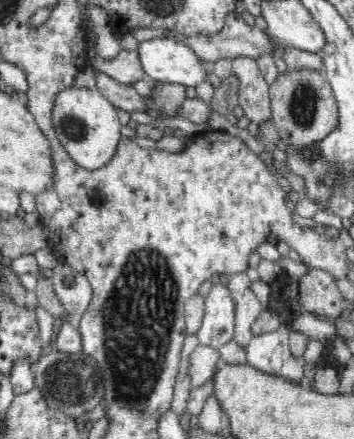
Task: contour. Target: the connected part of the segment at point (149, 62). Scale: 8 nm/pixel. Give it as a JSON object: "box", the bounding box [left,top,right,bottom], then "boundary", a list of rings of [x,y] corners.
{"box":[137,39,212,87],"boundary":[[[142,39],[137,54],[146,78],[151,81],[195,87],[208,80],[206,72],[212,70],[211,65],[202,63],[195,51],[180,39]]]}

